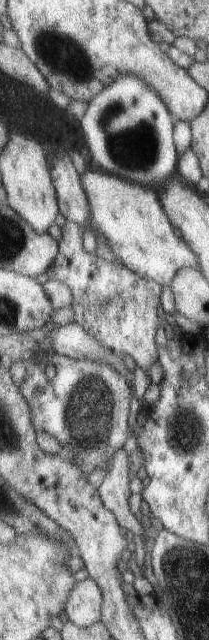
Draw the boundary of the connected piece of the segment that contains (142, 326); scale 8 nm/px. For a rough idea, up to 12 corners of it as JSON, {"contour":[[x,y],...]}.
{"contour":[[68,220],[48,276],[75,323],[150,372],[164,285],[84,248]]}

